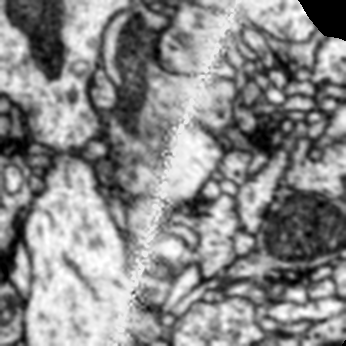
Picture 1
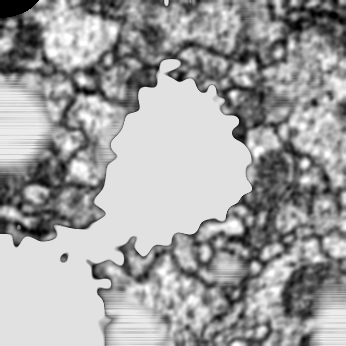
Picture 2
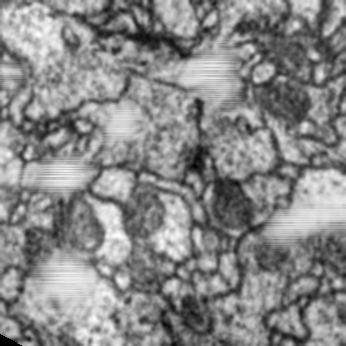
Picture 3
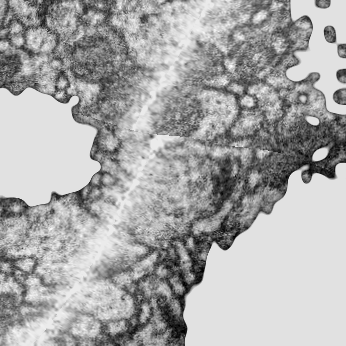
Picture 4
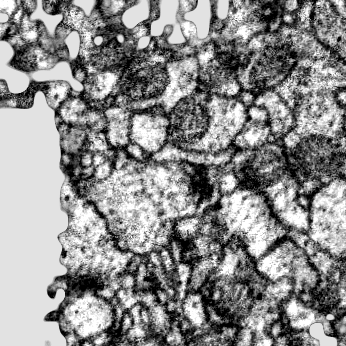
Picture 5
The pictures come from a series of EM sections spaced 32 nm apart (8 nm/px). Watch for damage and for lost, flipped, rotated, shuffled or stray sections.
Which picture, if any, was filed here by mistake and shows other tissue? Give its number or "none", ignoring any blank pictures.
1

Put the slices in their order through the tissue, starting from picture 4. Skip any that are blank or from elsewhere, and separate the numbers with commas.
4, 5, 3, 2

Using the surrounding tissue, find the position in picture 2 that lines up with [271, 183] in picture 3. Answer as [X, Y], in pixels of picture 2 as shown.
[101, 79]

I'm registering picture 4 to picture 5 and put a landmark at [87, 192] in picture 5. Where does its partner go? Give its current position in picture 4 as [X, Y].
[95, 210]

